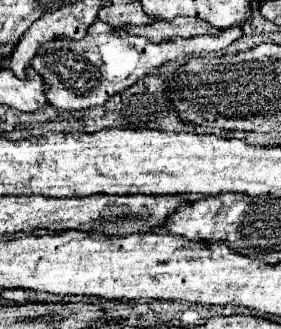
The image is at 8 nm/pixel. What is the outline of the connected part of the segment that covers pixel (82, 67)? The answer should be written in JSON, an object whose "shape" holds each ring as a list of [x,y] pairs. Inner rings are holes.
{"shape":[[[97,20],[87,28],[87,36],[83,40],[71,40],[71,38],[55,38],[47,44],[43,44],[37,50],[37,56],[31,60],[31,66],[39,72],[39,76],[43,78],[45,84],[45,96],[47,102],[53,104],[55,108],[61,110],[87,110],[91,106],[101,106],[105,104],[113,94],[133,86],[137,80],[141,80],[143,76],[147,76],[151,72],[151,68],[157,68],[165,62],[171,60],[181,60],[187,56],[199,56],[201,52],[215,52],[221,48],[227,48],[233,40],[243,36],[243,28],[241,26],[229,26],[225,30],[221,30],[217,36],[193,36],[193,38],[171,38],[165,42],[151,42],[149,38],[143,36],[133,36],[127,34],[121,28],[111,28],[109,24]]]}

